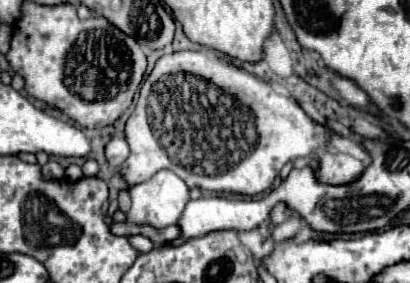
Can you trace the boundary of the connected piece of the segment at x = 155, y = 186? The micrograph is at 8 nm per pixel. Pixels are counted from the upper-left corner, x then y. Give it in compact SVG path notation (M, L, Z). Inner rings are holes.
M161 169L155 173L149 181L143 181L143 211L129 211L131 223L141 225L153 225L153 227L167 227L179 221L181 217L181 207L189 203L189 189L181 177L177 177L169 169Z

